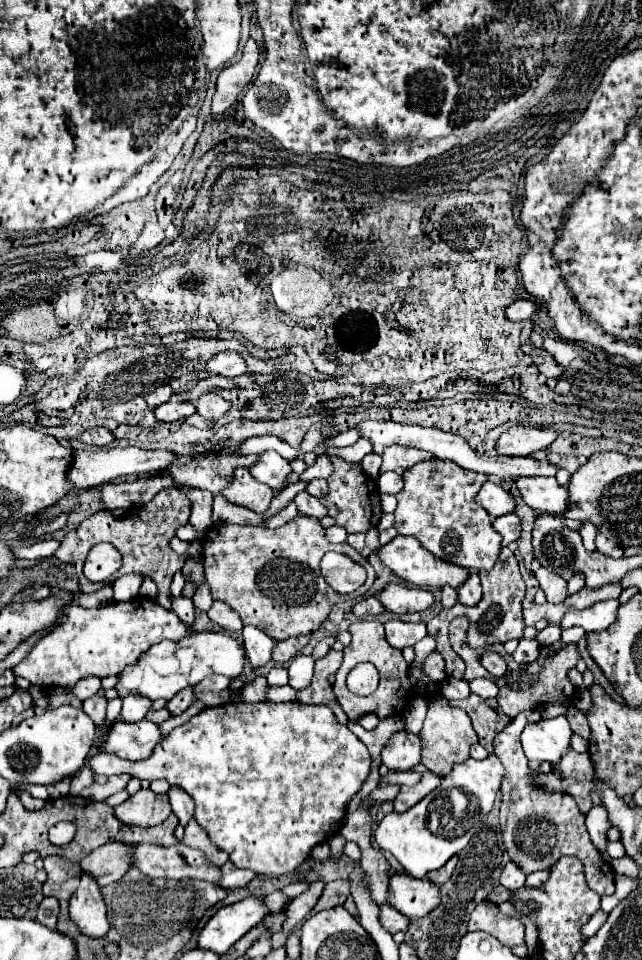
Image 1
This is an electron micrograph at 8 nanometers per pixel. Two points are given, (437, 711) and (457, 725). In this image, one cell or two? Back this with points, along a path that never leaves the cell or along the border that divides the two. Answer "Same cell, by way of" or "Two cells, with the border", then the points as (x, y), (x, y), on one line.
Same cell, by way of (447, 723)

